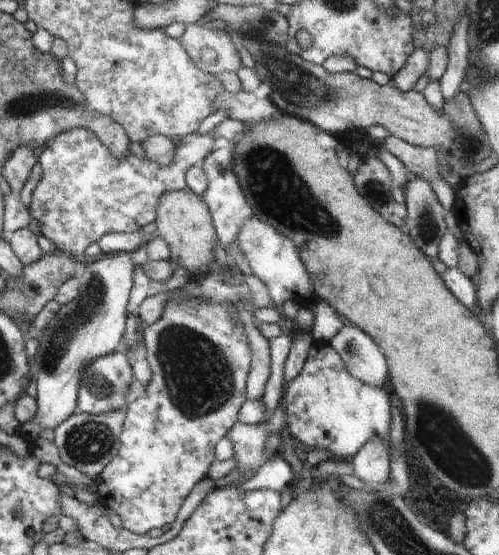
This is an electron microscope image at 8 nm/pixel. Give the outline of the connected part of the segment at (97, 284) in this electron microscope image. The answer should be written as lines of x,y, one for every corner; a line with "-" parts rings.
122,251
109,255
100,255
99,260
84,266
77,298
69,304
61,305
41,332
39,348
33,357
33,362
39,368
35,380
37,414
31,422
25,422
19,432
28,442
37,440
45,429
54,431
75,412
83,370
93,360
111,354
123,339
135,265
131,253

